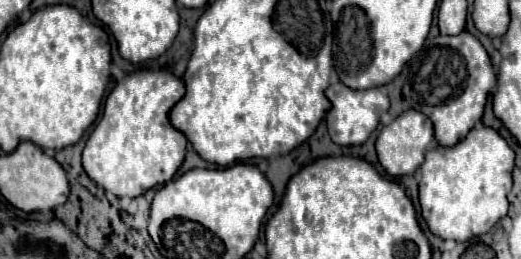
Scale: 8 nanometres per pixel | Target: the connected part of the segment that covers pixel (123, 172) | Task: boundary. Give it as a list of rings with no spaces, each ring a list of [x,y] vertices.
[[[163,68],[137,70],[117,82],[83,150],[83,168],[89,178],[115,196],[127,198],[171,180],[185,158],[187,136],[171,126],[169,112],[183,96],[183,78]]]

